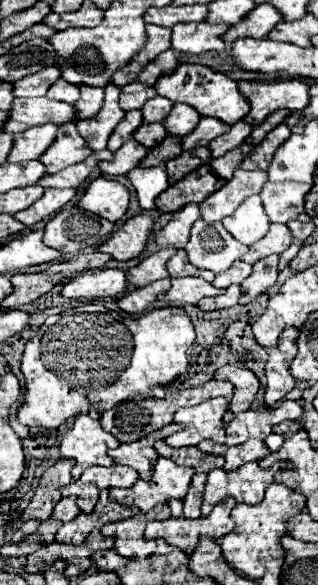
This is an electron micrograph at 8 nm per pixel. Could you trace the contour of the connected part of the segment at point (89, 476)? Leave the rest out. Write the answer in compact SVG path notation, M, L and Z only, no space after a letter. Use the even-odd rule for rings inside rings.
M91 466L83 472L83 476L77 482L71 482L69 486L63 486L61 494L63 496L75 496L81 512L91 514L93 508L95 508L99 492L103 488L111 488L111 476L113 476L113 468Z

